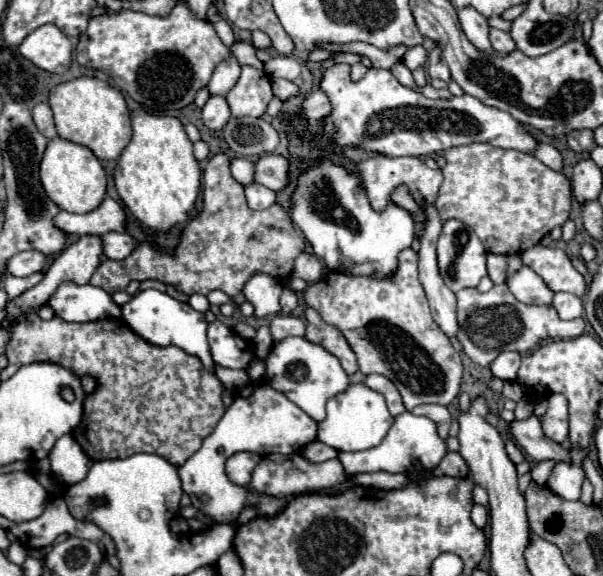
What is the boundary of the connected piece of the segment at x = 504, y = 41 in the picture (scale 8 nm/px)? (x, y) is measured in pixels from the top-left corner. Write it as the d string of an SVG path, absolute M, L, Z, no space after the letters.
M496 28L490 30L490 42L492 42L492 48L500 54L510 54L516 50L516 42L512 40L512 36L508 32L502 32Z

